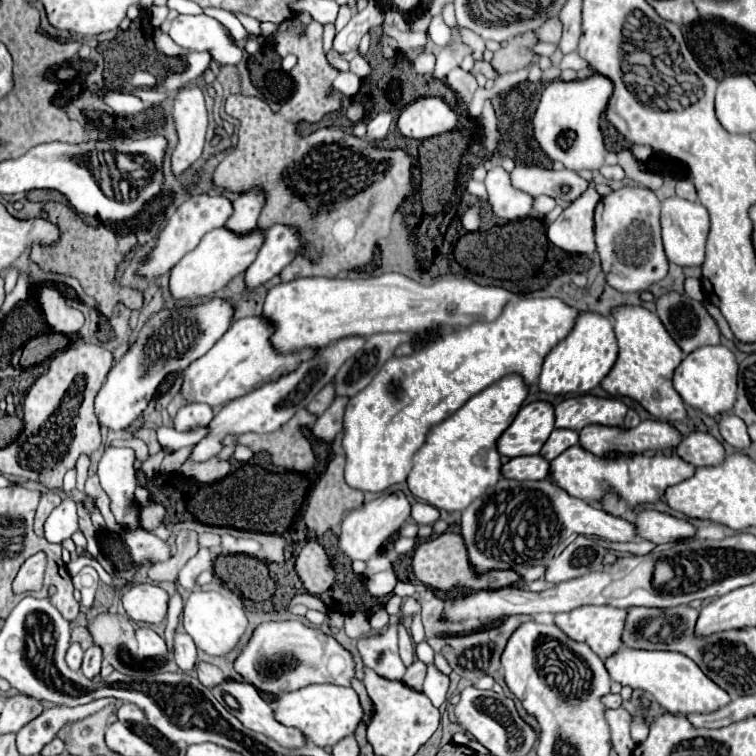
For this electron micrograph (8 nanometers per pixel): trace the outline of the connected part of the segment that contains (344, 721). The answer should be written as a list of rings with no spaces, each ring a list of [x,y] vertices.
[[[329,683],[309,685],[281,695],[279,699],[273,701],[273,713],[281,725],[299,729],[307,743],[313,743],[319,747],[331,747],[339,739],[351,735],[363,717],[363,709],[359,705],[357,693],[351,687],[337,687]]]

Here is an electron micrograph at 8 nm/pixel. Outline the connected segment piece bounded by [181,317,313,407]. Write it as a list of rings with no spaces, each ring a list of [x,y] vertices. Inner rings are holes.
[[[245,317],[235,321],[227,333],[203,357],[199,357],[199,361],[193,361],[185,369],[181,395],[187,397],[189,403],[207,403],[211,407],[225,405],[231,399],[243,397],[263,383],[275,381],[277,377],[297,369],[301,361],[313,355],[313,349],[305,349],[293,355],[279,355],[269,343],[271,331],[271,325],[261,317]]]

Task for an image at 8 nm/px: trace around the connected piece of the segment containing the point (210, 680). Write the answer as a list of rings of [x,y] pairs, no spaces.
[[[197,663],[195,665],[197,669],[197,679],[205,685],[205,687],[215,687],[215,685],[221,685],[225,681],[225,675],[219,667],[215,665],[209,665],[209,663]]]

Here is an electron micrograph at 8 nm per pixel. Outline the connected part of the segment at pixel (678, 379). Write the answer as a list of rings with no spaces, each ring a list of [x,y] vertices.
[[[705,345],[685,355],[681,365],[673,373],[673,387],[685,401],[685,405],[699,409],[711,417],[733,409],[737,393],[737,361],[725,345]]]

